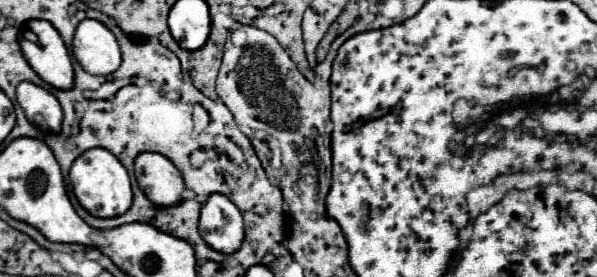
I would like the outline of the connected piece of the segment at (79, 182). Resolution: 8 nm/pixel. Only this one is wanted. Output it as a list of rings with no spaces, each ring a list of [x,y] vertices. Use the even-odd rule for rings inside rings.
[[[89,149],[83,155],[79,155],[71,165],[69,177],[73,183],[73,193],[79,199],[81,207],[87,209],[93,217],[117,217],[131,207],[133,193],[129,175],[121,161],[107,149]]]

